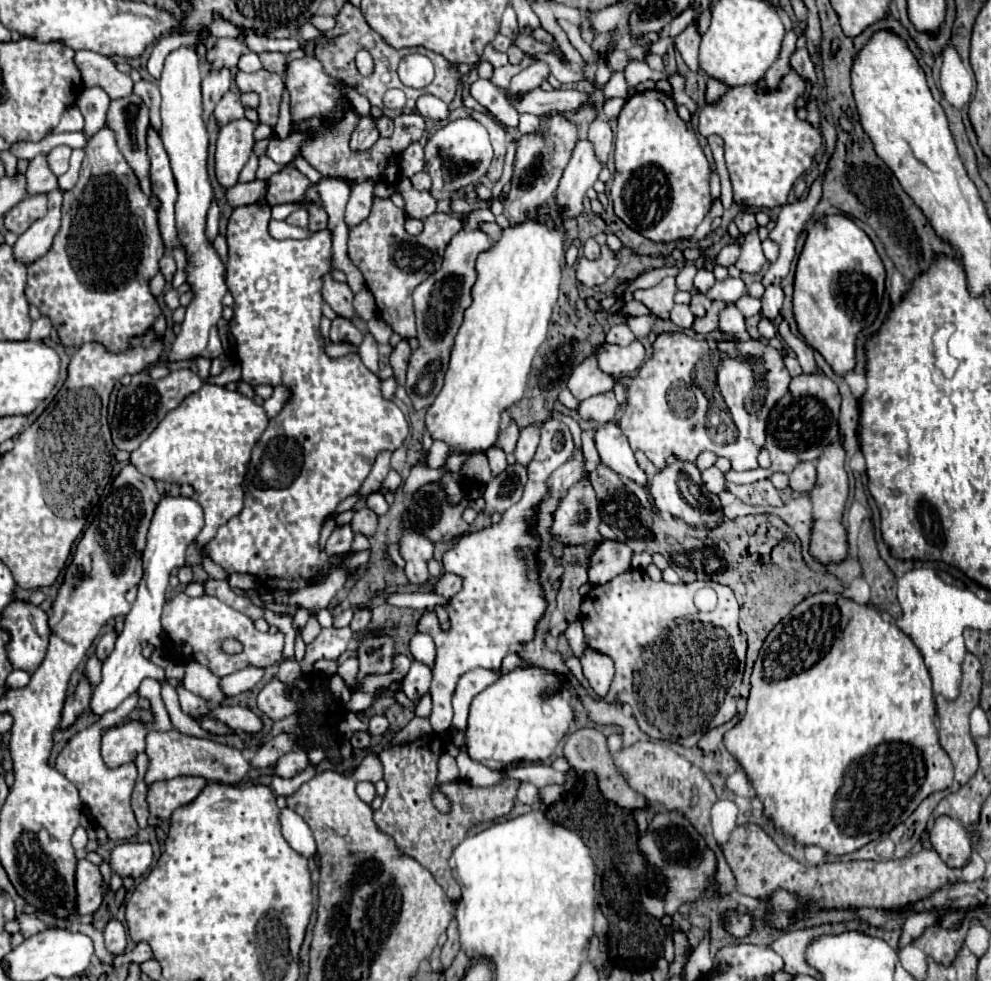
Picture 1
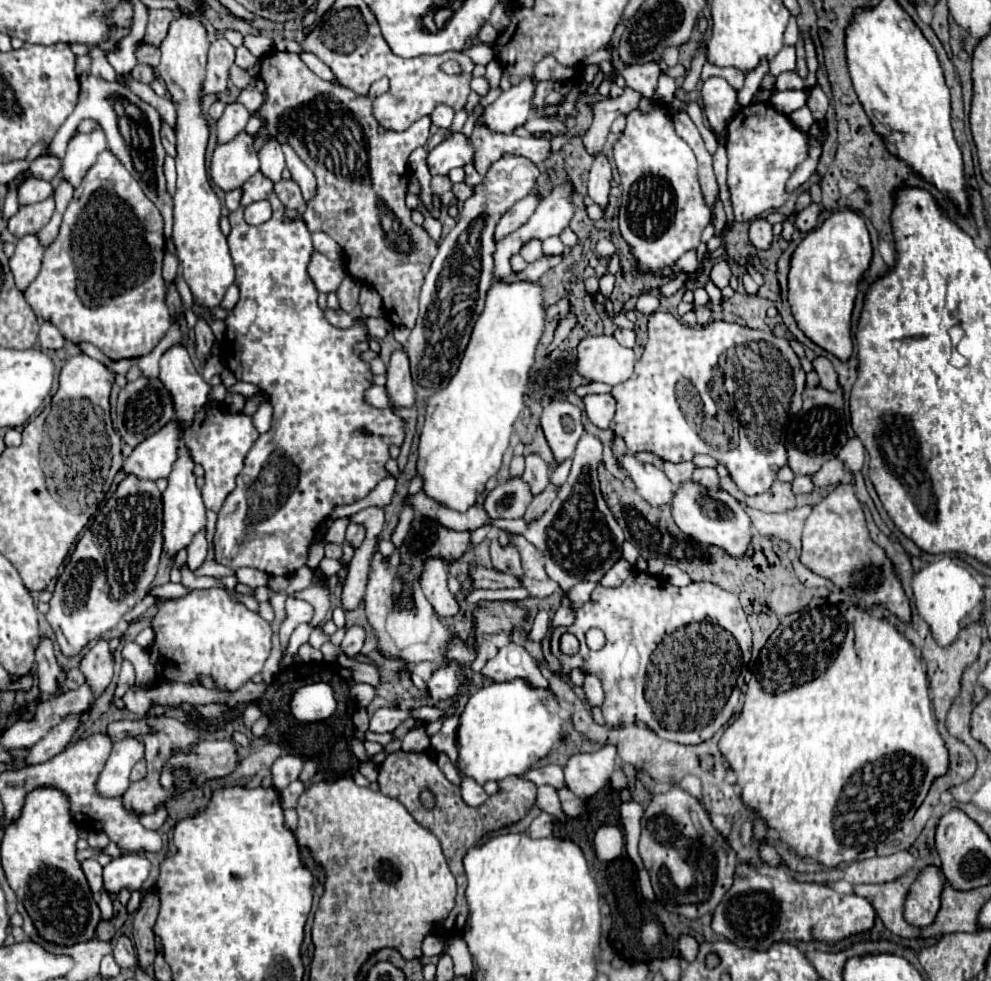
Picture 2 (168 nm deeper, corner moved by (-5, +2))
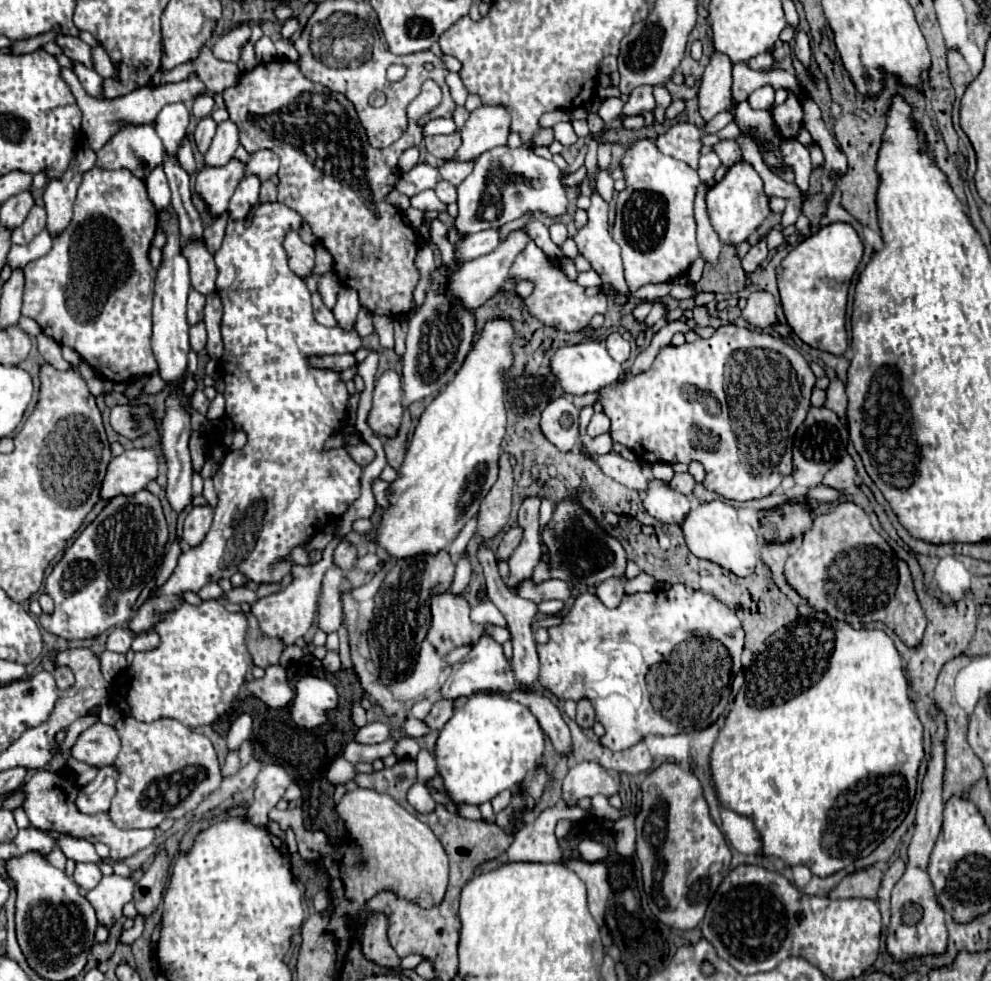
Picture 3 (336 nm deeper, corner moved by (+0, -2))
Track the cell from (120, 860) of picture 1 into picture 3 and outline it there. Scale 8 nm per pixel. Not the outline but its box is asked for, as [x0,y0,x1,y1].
[86,877,134,927]

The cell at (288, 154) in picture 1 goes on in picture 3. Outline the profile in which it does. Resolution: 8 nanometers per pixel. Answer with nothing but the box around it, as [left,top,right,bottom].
[244,149,280,181]

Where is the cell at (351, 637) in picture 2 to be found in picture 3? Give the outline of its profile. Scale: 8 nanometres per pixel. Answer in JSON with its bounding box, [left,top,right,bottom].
[322,653,340,673]

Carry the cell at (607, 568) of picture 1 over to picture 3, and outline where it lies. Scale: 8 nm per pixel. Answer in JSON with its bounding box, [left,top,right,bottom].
[596,579,624,607]

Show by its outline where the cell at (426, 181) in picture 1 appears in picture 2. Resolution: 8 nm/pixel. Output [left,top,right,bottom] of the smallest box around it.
[431,177,453,195]

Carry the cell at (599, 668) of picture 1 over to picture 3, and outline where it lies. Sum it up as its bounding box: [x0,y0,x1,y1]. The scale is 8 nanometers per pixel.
[576,699,594,729]

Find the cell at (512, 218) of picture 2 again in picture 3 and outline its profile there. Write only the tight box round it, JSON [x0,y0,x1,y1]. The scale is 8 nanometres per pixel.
[454,229,500,263]

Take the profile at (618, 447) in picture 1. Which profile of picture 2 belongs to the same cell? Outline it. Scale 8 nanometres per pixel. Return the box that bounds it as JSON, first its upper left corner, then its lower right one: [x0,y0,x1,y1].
[621,451,675,505]

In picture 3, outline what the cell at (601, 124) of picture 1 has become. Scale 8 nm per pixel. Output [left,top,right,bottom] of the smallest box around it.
[574,193,630,295]

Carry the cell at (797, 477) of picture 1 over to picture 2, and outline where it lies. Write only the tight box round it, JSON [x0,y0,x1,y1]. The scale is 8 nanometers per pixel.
[811,459,847,487]

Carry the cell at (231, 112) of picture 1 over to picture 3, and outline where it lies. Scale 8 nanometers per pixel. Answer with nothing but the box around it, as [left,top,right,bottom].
[204,121,238,167]

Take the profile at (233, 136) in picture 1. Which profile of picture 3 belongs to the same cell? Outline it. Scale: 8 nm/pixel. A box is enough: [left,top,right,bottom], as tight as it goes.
[196,159,244,217]

